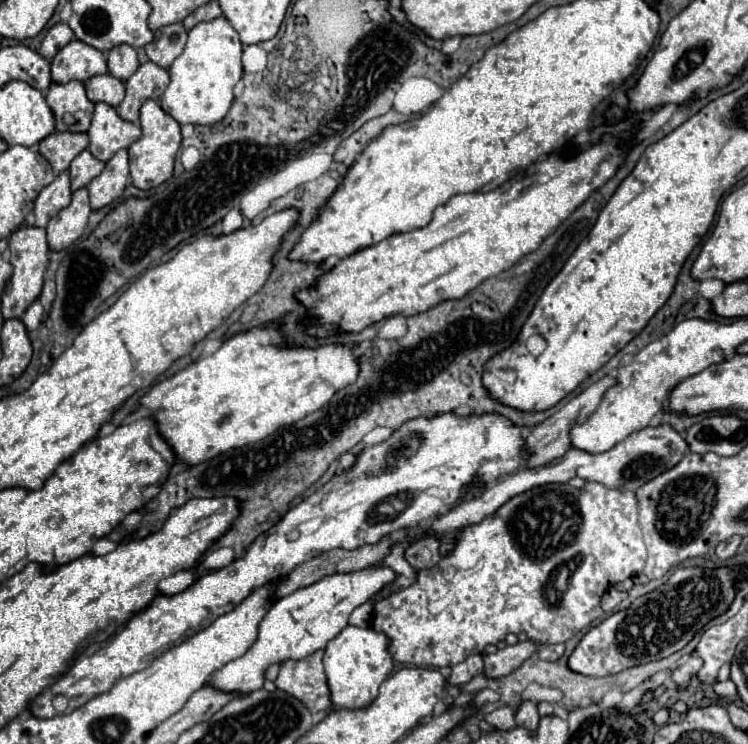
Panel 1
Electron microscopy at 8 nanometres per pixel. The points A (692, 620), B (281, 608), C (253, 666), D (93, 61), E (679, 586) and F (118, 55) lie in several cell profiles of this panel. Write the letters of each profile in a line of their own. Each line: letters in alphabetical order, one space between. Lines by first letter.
A E
B C
D
F

